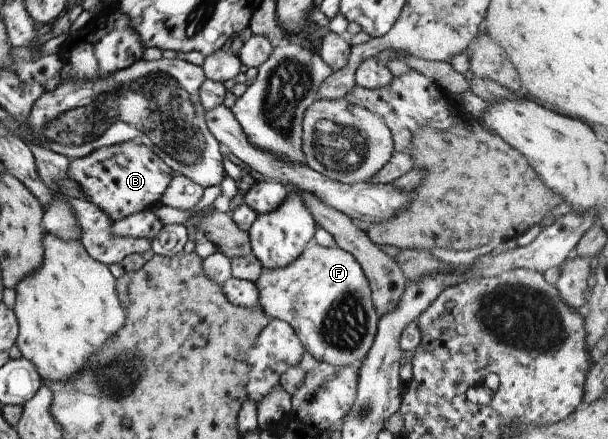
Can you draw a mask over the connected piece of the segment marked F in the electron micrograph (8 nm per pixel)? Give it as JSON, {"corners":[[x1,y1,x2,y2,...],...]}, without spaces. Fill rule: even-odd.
{"corners":[[311,240,292,263,276,269,262,268,253,284,258,292,256,304,263,314,287,323,304,351,317,362,326,362,334,367,353,365,362,360,372,345,379,314,372,305,368,280,359,263,339,247,322,247]]}

